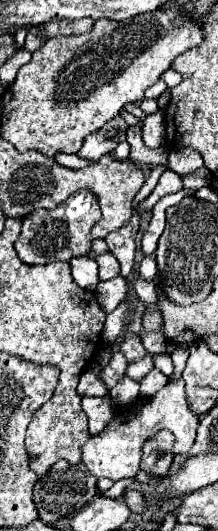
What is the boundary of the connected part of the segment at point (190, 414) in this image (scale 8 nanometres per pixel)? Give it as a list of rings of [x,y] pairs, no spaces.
[[[172,381],[168,383],[162,391],[158,391],[152,397],[140,397],[136,403],[136,417],[128,413],[128,409],[122,409],[118,413],[116,409],[116,419],[96,437],[92,437],[88,443],[84,443],[82,449],[82,463],[88,467],[88,471],[100,479],[108,477],[112,481],[118,481],[122,477],[132,477],[140,469],[140,455],[142,455],[142,443],[150,437],[154,437],[156,431],[160,429],[170,429],[176,437],[174,443],[174,453],[188,453],[196,441],[196,431],[200,425],[200,417],[190,409],[188,399],[186,399],[186,389],[184,381]]]

